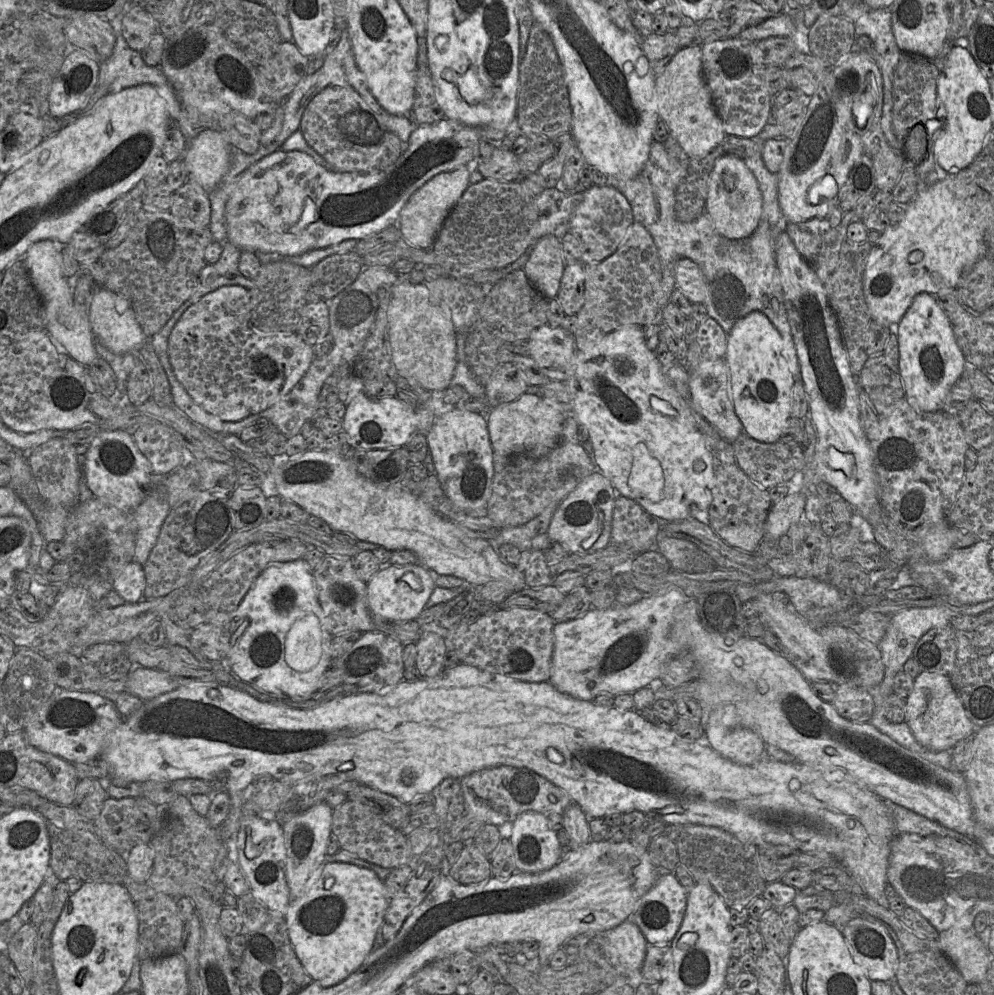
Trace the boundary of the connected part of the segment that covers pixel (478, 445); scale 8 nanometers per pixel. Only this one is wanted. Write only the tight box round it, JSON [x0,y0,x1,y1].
[426,407,494,510]

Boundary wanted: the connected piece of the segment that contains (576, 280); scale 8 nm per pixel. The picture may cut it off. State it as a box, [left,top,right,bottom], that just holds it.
[555,262,585,315]

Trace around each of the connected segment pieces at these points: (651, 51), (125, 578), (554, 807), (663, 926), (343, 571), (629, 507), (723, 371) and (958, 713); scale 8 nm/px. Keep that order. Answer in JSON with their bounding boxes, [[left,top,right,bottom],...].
[[641,30,680,76],[112,561,146,603],[460,766,574,826],[629,872,687,945],[313,555,421,646],[611,494,661,553],[689,358,743,443],[906,671,975,750]]

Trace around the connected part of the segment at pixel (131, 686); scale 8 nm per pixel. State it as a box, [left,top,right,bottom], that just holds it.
[126,665,177,701]

